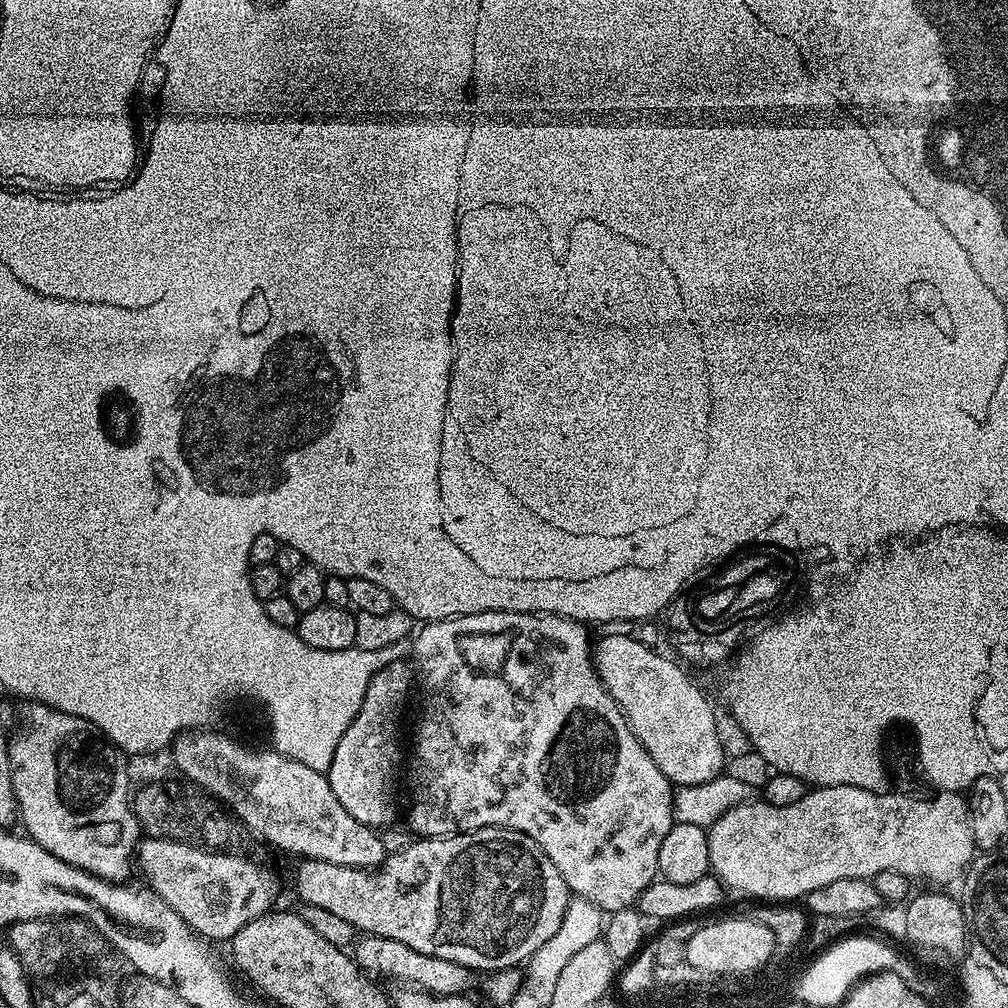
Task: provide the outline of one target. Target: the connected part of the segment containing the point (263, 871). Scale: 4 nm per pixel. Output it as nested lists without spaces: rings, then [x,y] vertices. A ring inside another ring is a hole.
[[[160,838],[160,856],[174,856],[174,898],[170,898],[170,910],[174,910],[174,914],[178,914],[185,922],[192,927],[193,932],[197,936],[209,941],[224,940],[224,942],[231,941],[234,934],[238,934],[238,930],[242,926],[246,926],[246,922],[250,922],[254,918],[264,915],[273,907],[272,904],[276,900],[276,876],[268,868],[263,868],[260,864],[255,864],[252,860],[247,860],[244,856],[231,856],[231,851],[228,850],[209,850],[207,847],[199,846],[195,848],[194,845],[188,844],[192,842],[185,842],[180,838]]]

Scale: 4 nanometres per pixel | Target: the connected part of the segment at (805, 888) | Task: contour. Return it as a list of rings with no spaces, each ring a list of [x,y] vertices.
[[[830,786],[829,788],[813,787],[805,791],[804,797],[794,806],[770,806],[763,799],[756,798],[751,802],[734,806],[734,810],[726,810],[718,822],[707,829],[708,845],[710,846],[710,872],[719,877],[725,889],[733,888],[744,896],[757,896],[760,902],[796,902],[798,898],[806,898],[810,890],[818,890],[829,882],[838,882],[841,878],[862,878],[863,880],[882,874],[882,870],[890,870],[894,874],[902,874],[916,880],[929,880],[932,886],[948,886],[951,880],[959,881],[968,870],[977,855],[976,840],[972,837],[972,822],[970,819],[970,804],[959,792],[937,791],[933,800],[915,800],[915,795],[901,794],[895,790],[890,792],[871,792],[858,786]]]

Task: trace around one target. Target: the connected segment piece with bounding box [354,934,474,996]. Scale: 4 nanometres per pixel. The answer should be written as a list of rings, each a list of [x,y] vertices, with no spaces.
[[[367,934],[361,935],[359,938],[361,940],[358,941],[356,944],[356,952],[354,951],[354,959],[365,973],[373,974],[372,972],[381,972],[382,975],[389,976],[390,979],[396,980],[392,982],[399,982],[401,985],[411,986],[413,988],[421,988],[421,990],[423,990],[424,992],[432,993],[433,996],[458,996],[469,991],[467,988],[470,987],[472,984],[472,976],[474,977],[473,969],[467,968],[466,966],[462,966],[458,962],[450,962],[446,958],[438,958],[437,956],[431,956],[430,954],[422,954],[418,950],[414,950],[410,946],[406,946],[402,942],[398,942],[394,938],[382,938],[381,936],[369,936]]]

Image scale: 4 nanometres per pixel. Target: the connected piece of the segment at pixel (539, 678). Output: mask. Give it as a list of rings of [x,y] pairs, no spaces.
[[[479,612],[478,614],[455,616],[449,620],[433,620],[425,623],[423,627],[424,629],[420,633],[418,633],[419,631],[415,633],[414,639],[416,638],[416,641],[412,644],[412,656],[416,659],[414,672],[415,675],[416,672],[420,675],[420,696],[424,699],[420,704],[420,721],[416,724],[416,741],[412,744],[412,757],[408,760],[408,784],[412,787],[412,805],[408,808],[408,824],[416,831],[415,835],[420,838],[439,838],[441,836],[457,836],[463,832],[473,832],[479,828],[518,830],[522,834],[534,838],[534,842],[538,842],[538,846],[542,846],[542,850],[548,855],[550,862],[554,862],[554,866],[558,866],[558,874],[562,874],[568,891],[573,897],[589,900],[593,906],[599,908],[601,913],[604,914],[611,914],[623,908],[633,907],[643,891],[657,879],[660,870],[658,866],[658,850],[662,850],[662,838],[666,838],[666,834],[672,829],[674,823],[674,786],[668,781],[666,774],[662,774],[662,770],[658,770],[658,766],[654,766],[654,758],[650,758],[650,754],[646,754],[646,750],[630,730],[622,710],[614,702],[612,695],[605,690],[604,685],[601,684],[600,675],[596,673],[594,663],[594,644],[593,641],[588,641],[589,629],[581,621],[571,620],[569,616],[533,614],[530,612]]]

